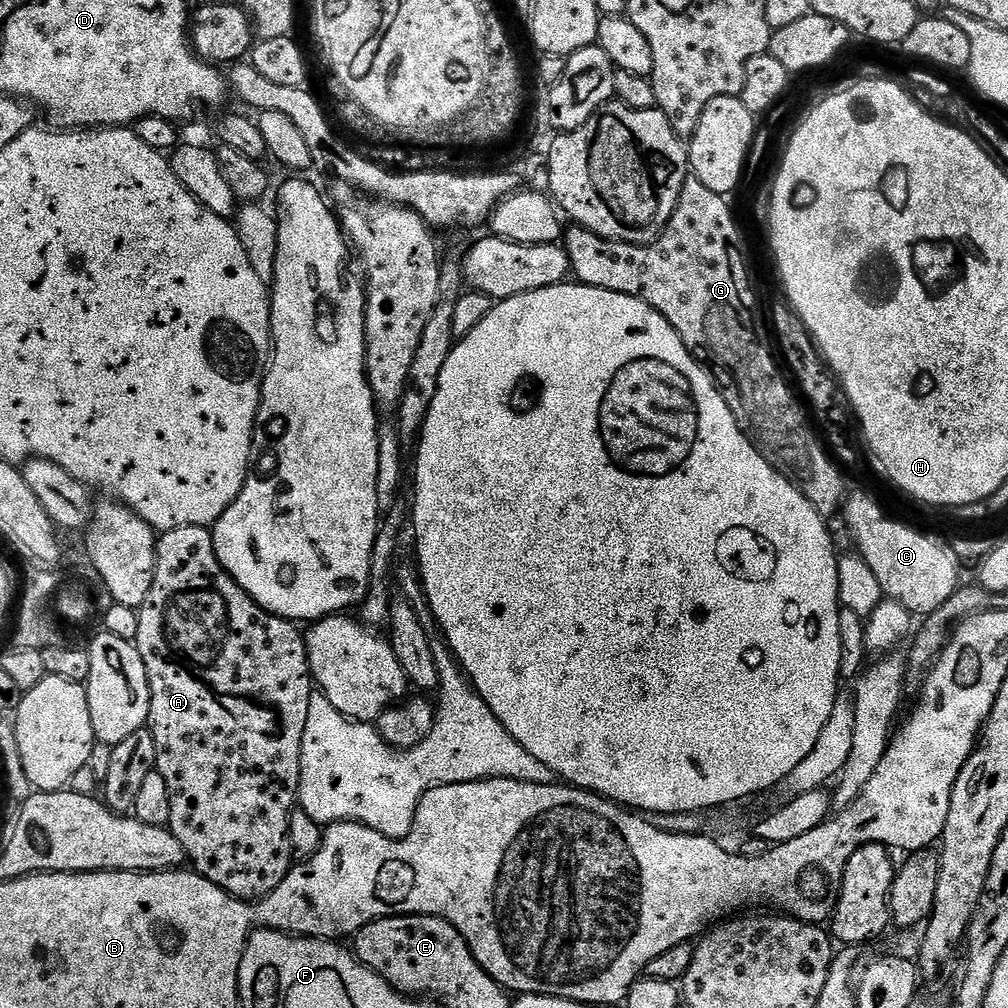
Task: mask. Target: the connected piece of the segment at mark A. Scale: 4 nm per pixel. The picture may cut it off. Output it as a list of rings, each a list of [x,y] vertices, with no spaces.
[[[202,524],[175,528],[157,539],[156,573],[150,586],[150,594],[146,594],[138,611],[138,634],[134,643],[146,666],[150,686],[150,710],[146,727],[152,733],[156,747],[155,771],[160,772],[162,778],[166,778],[168,787],[170,818],[167,827],[171,828],[174,838],[182,842],[185,857],[190,864],[192,860],[191,867],[210,882],[214,882],[214,886],[226,890],[239,900],[262,900],[286,878],[294,863],[288,816],[298,804],[302,734],[306,730],[310,698],[314,695],[314,681],[308,665],[308,651],[304,645],[305,633],[299,632],[296,629],[299,627],[293,621],[270,615],[245,594],[242,586],[238,586],[238,582],[234,582],[232,575],[218,562],[212,533]]]

